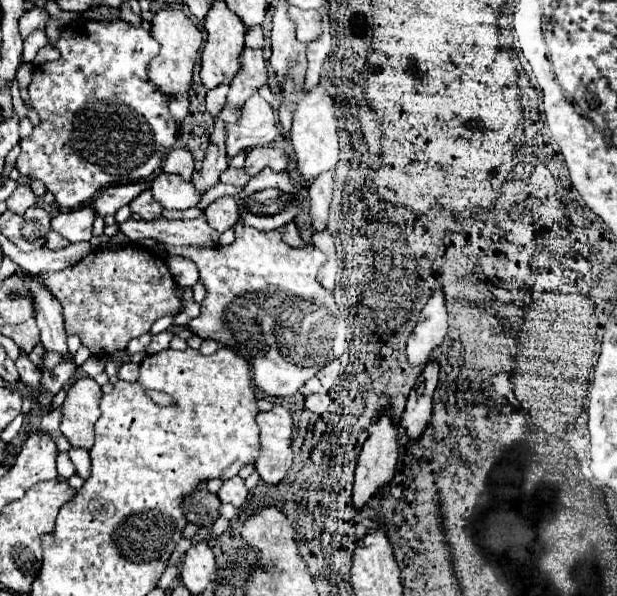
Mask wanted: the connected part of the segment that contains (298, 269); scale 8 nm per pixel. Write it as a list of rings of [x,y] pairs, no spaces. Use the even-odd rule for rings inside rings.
[[[240,221],[236,223],[234,233],[236,233],[236,241],[234,241],[232,245],[226,245],[226,247],[212,247],[212,249],[206,249],[206,247],[204,247],[204,249],[202,249],[202,247],[166,247],[166,251],[168,251],[170,255],[180,255],[180,257],[186,257],[186,259],[194,261],[196,267],[198,267],[198,271],[200,271],[200,281],[206,285],[206,297],[204,297],[204,301],[202,301],[202,313],[200,313],[200,317],[196,317],[196,319],[190,321],[190,331],[192,331],[194,335],[202,337],[202,339],[214,339],[214,341],[218,341],[220,345],[226,345],[226,347],[230,347],[230,349],[236,347],[234,351],[240,353],[240,355],[244,355],[244,357],[252,363],[252,369],[254,369],[254,385],[256,385],[258,389],[262,389],[266,395],[274,395],[274,397],[278,397],[278,395],[282,395],[282,397],[294,395],[310,377],[314,377],[323,367],[326,369],[328,365],[336,363],[336,359],[340,359],[340,355],[344,353],[344,339],[348,339],[348,311],[344,309],[342,303],[336,303],[336,297],[334,297],[334,295],[332,295],[332,303],[328,303],[328,307],[320,307],[320,305],[322,305],[322,293],[330,293],[330,291],[326,291],[326,289],[318,283],[318,279],[316,279],[318,269],[326,263],[326,255],[324,255],[322,251],[318,251],[314,245],[306,245],[306,247],[302,247],[302,249],[294,249],[294,247],[288,247],[288,245],[282,241],[280,229],[274,229],[274,231],[258,231],[258,229],[248,227],[248,225],[240,223]],[[284,275],[288,275],[288,299],[308,299],[308,303],[320,303],[320,305],[286,305]]]

